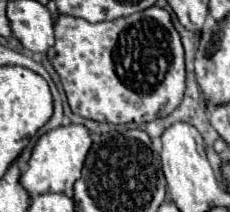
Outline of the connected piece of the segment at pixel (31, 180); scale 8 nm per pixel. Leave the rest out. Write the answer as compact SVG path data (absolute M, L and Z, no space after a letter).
M67 125L67 127L57 127L57 129L43 133L31 151L27 169L21 173L19 183L31 195L71 191L73 183L81 177L81 167L83 167L89 147L91 147L91 137L83 125Z

